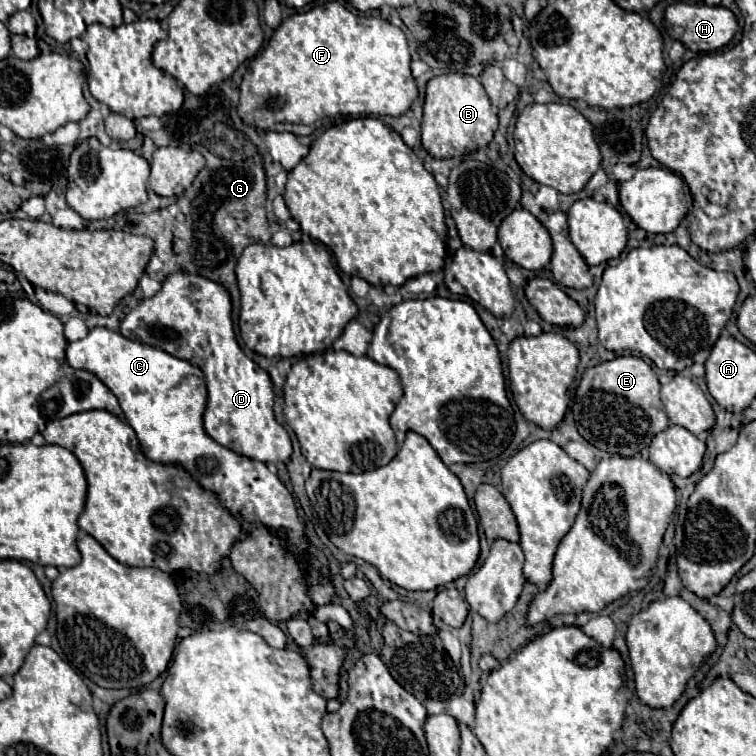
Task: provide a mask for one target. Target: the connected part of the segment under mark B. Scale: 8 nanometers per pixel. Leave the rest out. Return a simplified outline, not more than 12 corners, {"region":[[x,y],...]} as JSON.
{"region":[[476,77],[428,81],[422,147],[462,157],[494,139],[498,117]]}

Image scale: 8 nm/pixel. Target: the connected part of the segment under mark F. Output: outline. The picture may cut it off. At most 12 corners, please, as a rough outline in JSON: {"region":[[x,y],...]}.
{"region":[[338,1],[290,15],[238,115],[268,133],[418,99],[406,35]]}

